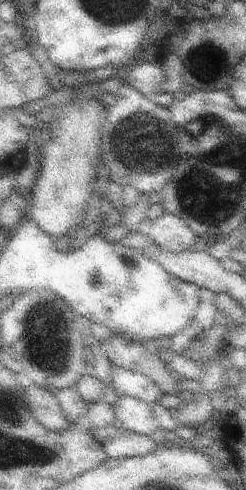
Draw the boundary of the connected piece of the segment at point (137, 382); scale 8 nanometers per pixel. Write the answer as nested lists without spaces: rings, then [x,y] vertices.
[[[111,365],[111,385],[119,397],[137,397],[147,405],[159,405],[165,393],[145,375],[125,371],[117,365]]]

